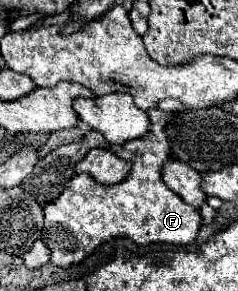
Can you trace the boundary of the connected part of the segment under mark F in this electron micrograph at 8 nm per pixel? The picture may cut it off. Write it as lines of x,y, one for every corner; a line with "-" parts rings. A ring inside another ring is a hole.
152,108
148,114
152,122
150,134
140,140
126,142
114,150
120,158
132,162
132,172
124,182
114,186
100,186
92,176
78,174
70,180
56,202
44,206
44,228
40,238
50,248
54,266
68,268
72,266
70,264
78,264
94,254
104,242
118,236
130,238
138,246
154,242
190,244
196,240
202,224
200,212
174,194
160,176
164,162
172,160
168,136
164,134
164,126
168,126
172,112

